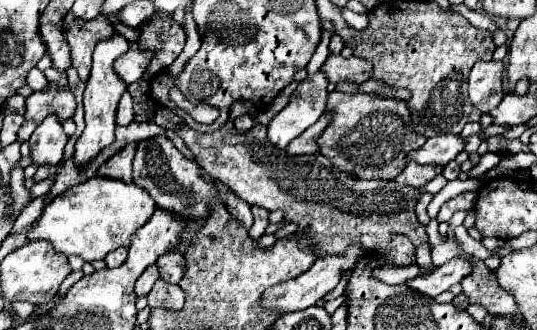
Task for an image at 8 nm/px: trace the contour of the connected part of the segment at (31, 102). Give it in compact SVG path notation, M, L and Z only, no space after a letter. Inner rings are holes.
M54 84L48 86L46 92L34 92L26 100L26 120L32 120L34 124L40 124L46 114L58 114L60 122L66 122L74 116L76 100L68 88L58 90Z

